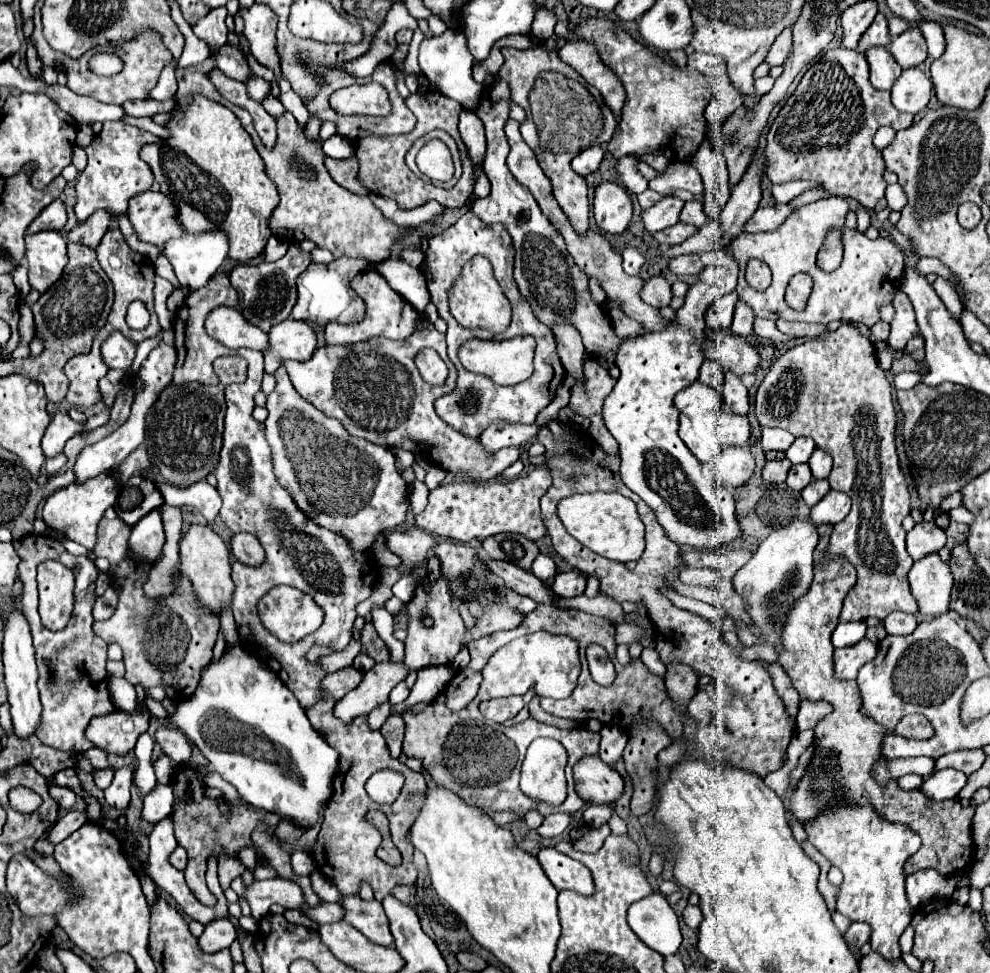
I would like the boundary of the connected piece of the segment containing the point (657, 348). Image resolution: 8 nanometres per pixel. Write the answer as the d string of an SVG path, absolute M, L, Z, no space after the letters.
M727 248L717 250L717 262L707 266L699 276L701 282L693 284L691 290L685 296L685 304L677 310L675 318L671 320L671 328L665 328L663 332L647 332L635 338L623 340L617 352L615 364L621 370L621 376L613 388L613 392L605 398L603 404L603 420L611 436L619 442L621 452L621 478L629 490L633 490L651 510L655 512L659 524L665 528L667 536L679 544L679 546L695 546L695 548L719 548L723 544L729 544L733 538L741 534L737 520L735 520L735 500L733 496L725 498L725 492L721 492L717 486L703 482L701 476L701 464L699 460L689 452L685 442L677 436L679 428L679 412L673 406L675 394L697 380L699 368L703 362L703 340L705 340L705 322L703 316L709 308L709 304L727 292L733 292L737 286L737 264L727 254Z

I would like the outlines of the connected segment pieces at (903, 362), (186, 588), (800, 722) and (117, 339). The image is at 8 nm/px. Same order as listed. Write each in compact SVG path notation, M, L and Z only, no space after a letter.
M903 354L903 358L893 360L889 372L891 374L895 374L895 372L921 372L923 374L923 372L927 372L927 364L925 362L917 362L917 360L909 358L907 354Z
M101 518L97 528L95 554L105 556L111 562L111 576L115 586L121 590L119 606L115 614L105 622L93 622L93 630L105 642L115 642L123 650L123 662L127 668L125 678L131 684L141 684L143 688L161 686L167 692L167 698L173 702L185 700L191 696L199 684L201 668L211 660L211 650L217 640L215 632L215 614L199 604L195 592L191 592L189 580L179 578L179 588L167 600L149 600L143 596L143 582L147 580L149 566L133 562L127 552L127 538L131 528L115 518Z
M803 698L801 706L799 706L799 716L797 716L797 730L813 730L815 724L819 720L823 720L823 716L827 716L827 712L831 712L831 704L827 706L825 702L813 702Z
M113 332L113 336L107 336L101 344L101 356L109 370L121 370L127 374L127 378L133 378L131 364L137 352L137 344L127 340L121 332Z

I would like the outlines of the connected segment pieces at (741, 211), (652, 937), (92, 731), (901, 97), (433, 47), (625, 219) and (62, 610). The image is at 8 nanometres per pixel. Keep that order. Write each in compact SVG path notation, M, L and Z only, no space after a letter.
M755 154L751 166L747 168L743 180L731 190L731 198L725 204L719 224L721 224L721 234L723 234L723 244L731 242L737 234L743 232L743 224L753 216L757 210L757 204L761 200L761 172L765 170L765 158L759 158Z
M651 894L627 908L629 928L661 956L675 954L681 944L679 920L661 894Z
M111 712L111 716L97 716L87 726L87 740L107 754L123 756L135 748L137 736L149 726L147 712L143 714L125 714Z
M907 68L891 88L893 106L899 112L919 114L927 108L931 98L931 80L919 68Z
M449 28L449 30L445 30L445 34L441 34L437 38L423 40L419 46L421 72L429 78L429 82L433 82L439 88L439 92L443 96L457 100L465 110L479 108L479 100L481 100L481 92L483 92L483 86L471 78L473 64L475 64L475 58L471 56L471 52L467 48L467 38L463 36L461 30Z
M603 182L595 188L593 214L601 232L605 234L623 234L631 216L633 206L625 188L613 182Z
M55 560L39 564L39 614L45 628L61 630L73 610L73 572Z

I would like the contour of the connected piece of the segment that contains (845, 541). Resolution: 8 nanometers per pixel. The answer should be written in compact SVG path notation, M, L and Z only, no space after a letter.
M841 326L825 338L813 338L787 350L771 364L759 384L755 414L761 426L783 428L793 436L811 436L817 448L823 448L833 458L833 470L829 476L831 488L843 490L851 498L851 512L833 528L831 544L827 548L827 556L847 556L857 568L857 584L847 594L839 620L865 620L867 616L885 620L885 616L895 610L917 614L917 602L907 582L907 572L913 560L905 550L901 520L909 514L909 492L895 452L895 408L891 402L891 384L877 362L871 340L853 326Z

